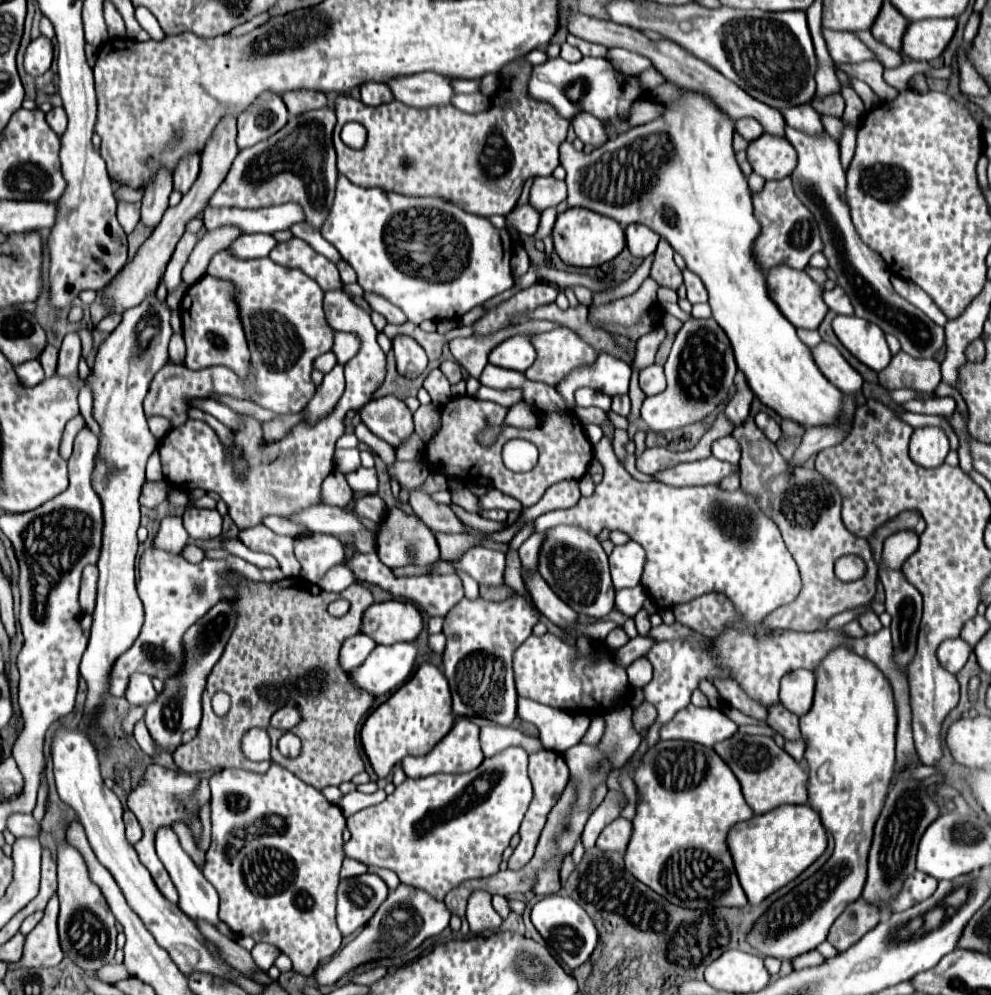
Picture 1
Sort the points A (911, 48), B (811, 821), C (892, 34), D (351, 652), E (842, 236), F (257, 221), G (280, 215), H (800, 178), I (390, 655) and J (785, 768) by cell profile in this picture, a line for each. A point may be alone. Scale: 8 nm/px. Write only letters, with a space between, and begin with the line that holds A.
A
B
C
D
E H
F G
I
J

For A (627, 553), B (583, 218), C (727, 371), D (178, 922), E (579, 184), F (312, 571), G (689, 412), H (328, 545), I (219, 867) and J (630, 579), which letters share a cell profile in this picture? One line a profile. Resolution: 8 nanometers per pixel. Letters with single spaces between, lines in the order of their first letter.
A J
B
C G
D
E
F H
I

